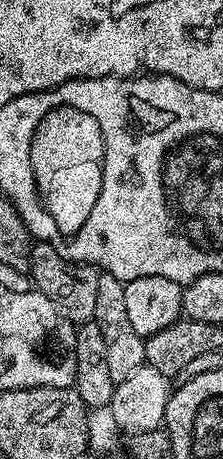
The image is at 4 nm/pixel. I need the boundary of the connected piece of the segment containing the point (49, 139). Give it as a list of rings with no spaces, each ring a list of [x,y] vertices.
[[[58,107],[48,113],[37,125],[31,142],[31,164],[35,189],[43,199],[43,208],[53,217],[56,232],[60,236],[76,235],[89,221],[93,205],[103,184],[103,138],[101,125],[81,113],[81,109]]]

